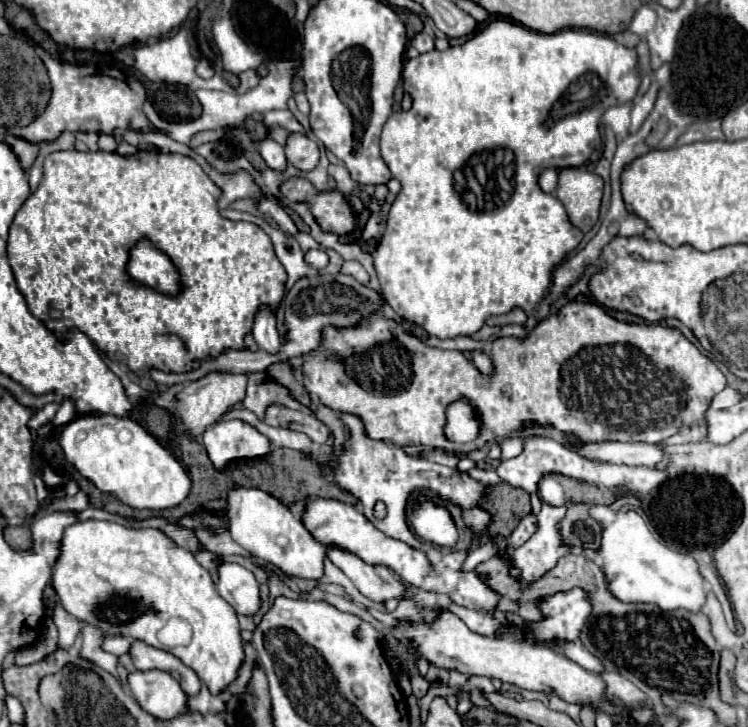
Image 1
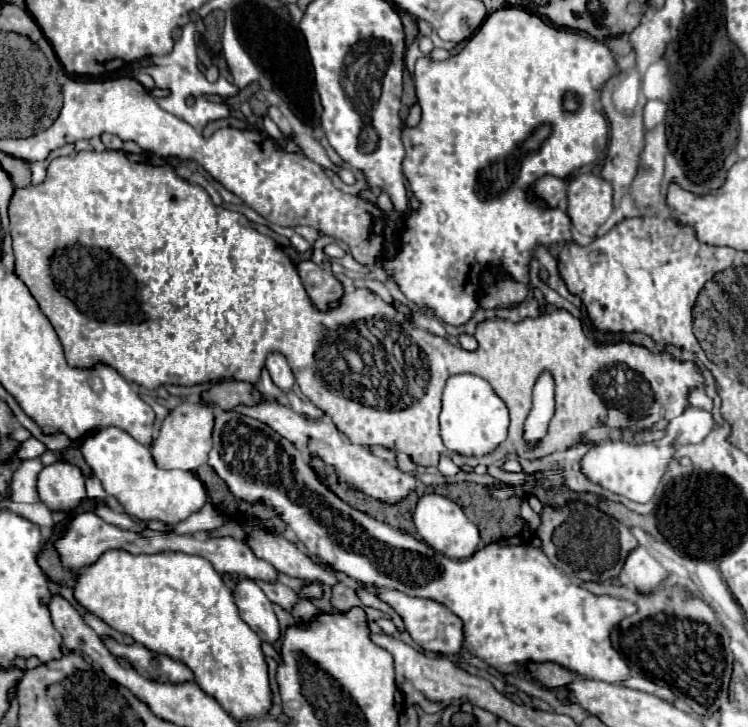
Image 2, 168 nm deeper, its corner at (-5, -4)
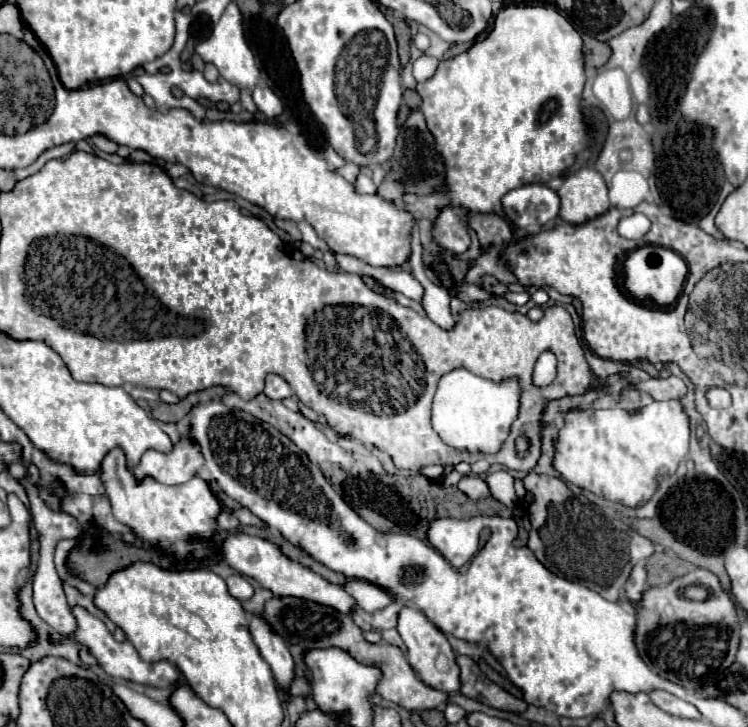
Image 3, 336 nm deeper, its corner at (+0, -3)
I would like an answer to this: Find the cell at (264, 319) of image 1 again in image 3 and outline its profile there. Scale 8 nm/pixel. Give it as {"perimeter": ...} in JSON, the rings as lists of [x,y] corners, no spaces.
{"perimeter":[[[269,373],[265,377],[265,395],[271,399],[285,399],[285,397],[291,397],[291,387],[283,377]]]}

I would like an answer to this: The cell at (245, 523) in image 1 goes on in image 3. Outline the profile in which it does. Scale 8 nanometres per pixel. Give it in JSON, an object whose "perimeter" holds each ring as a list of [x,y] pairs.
{"perimeter":[[[347,579],[343,587],[345,587],[345,591],[355,599],[355,603],[357,603],[361,609],[365,609],[367,613],[377,613],[377,611],[385,609],[385,607],[393,601],[391,595],[389,595],[385,589],[381,589],[381,587],[373,585],[373,583],[369,583],[369,581]]]}

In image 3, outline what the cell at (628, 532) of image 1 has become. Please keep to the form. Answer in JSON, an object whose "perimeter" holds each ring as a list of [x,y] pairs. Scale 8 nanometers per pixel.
{"perimeter":[[[639,563],[639,565],[633,567],[633,571],[631,571],[631,575],[629,575],[627,583],[625,583],[627,597],[629,597],[631,603],[641,599],[641,593],[643,593],[643,589],[645,589],[645,581],[647,581],[647,571],[645,571],[645,567]]]}

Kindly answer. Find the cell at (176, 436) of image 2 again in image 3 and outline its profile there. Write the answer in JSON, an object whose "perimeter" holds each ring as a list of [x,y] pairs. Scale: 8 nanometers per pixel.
{"perimeter":[[[185,429],[169,453],[159,453],[155,449],[145,451],[139,459],[139,465],[135,467],[135,477],[141,479],[151,475],[159,483],[175,485],[193,479],[201,465],[203,455],[199,445],[189,437],[189,429]]]}

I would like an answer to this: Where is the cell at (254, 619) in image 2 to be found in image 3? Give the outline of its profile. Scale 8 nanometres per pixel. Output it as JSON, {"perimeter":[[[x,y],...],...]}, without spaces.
{"perimeter":[[[261,613],[251,615],[249,633],[251,633],[253,641],[257,643],[263,659],[273,669],[277,683],[285,689],[285,695],[287,695],[289,683],[295,673],[293,673],[293,659],[291,659],[291,653],[289,653],[285,641],[279,639],[279,635],[275,635],[275,631],[271,631],[271,627],[267,627],[267,619],[263,619]]]}

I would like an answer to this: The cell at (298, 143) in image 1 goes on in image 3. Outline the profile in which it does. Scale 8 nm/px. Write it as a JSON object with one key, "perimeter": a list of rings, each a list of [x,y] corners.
{"perimeter":[[[255,87],[255,89],[253,89],[253,101],[255,101],[257,109],[259,109],[265,117],[269,117],[269,119],[279,117],[281,111],[283,111],[281,99],[279,99],[269,87]]]}

